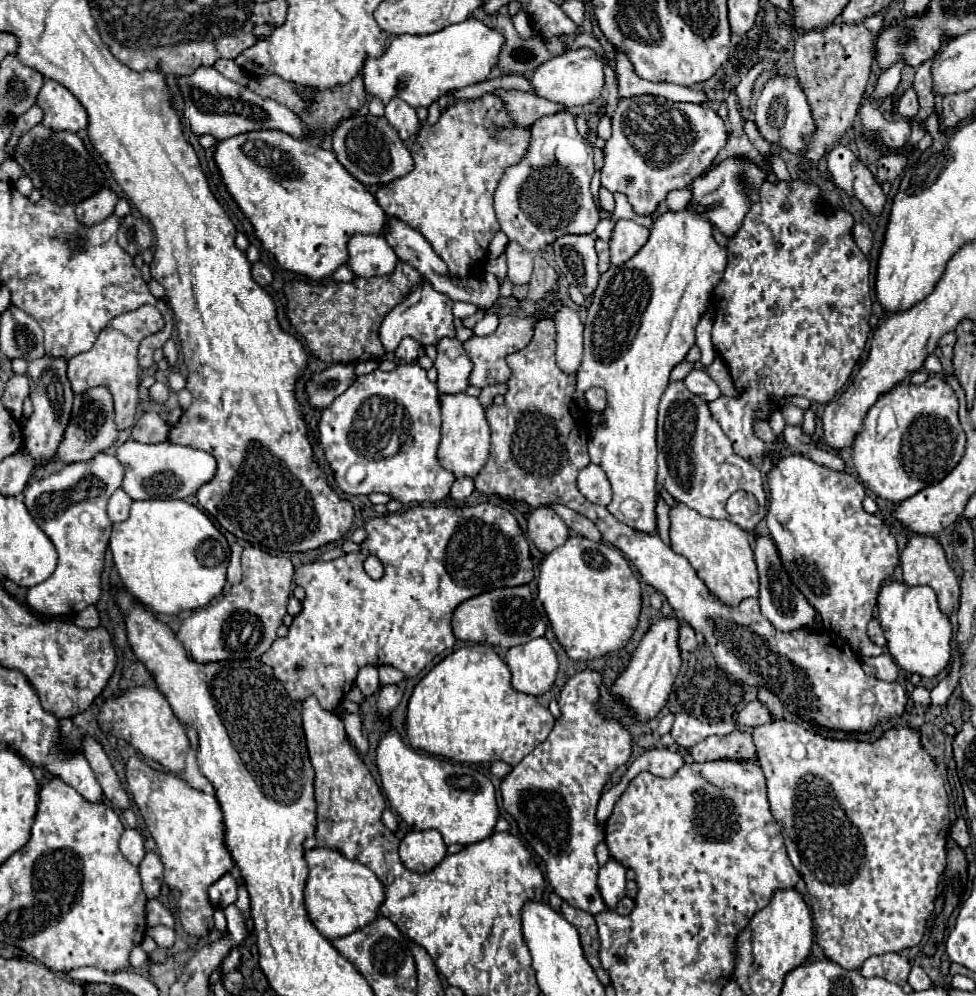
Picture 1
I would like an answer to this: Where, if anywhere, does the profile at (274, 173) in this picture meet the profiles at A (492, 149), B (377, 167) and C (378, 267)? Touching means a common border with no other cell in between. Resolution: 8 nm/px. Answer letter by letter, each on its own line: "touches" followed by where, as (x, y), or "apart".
A: touches (379, 205)
B: touches (347, 169)
C: touches (352, 235)

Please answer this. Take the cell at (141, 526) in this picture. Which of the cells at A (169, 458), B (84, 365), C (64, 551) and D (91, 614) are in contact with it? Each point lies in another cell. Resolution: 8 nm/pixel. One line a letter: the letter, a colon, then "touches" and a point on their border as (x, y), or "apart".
A: touches (158, 499)
B: apart
C: touches (109, 534)
D: apart

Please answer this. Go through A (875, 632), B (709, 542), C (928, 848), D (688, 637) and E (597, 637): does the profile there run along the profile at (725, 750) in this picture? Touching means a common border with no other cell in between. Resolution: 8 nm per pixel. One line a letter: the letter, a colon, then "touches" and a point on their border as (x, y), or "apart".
A: apart
B: apart
C: touches (753, 743)
D: apart
E: apart

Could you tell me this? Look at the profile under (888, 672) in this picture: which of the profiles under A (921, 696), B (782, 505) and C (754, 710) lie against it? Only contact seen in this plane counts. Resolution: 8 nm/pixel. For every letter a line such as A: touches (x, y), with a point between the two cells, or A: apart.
A: apart
B: touches (873, 656)
C: apart

